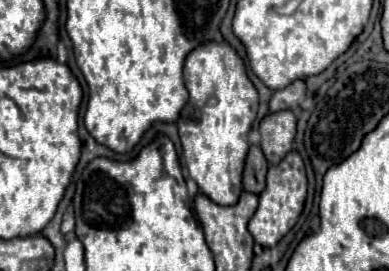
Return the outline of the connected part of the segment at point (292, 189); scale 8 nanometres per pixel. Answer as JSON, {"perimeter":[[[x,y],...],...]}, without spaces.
{"perimeter":[[[289,152],[279,166],[271,166],[267,174],[267,188],[259,196],[259,208],[249,220],[249,232],[263,248],[273,248],[299,220],[307,196],[307,176],[303,160],[297,152]]]}

